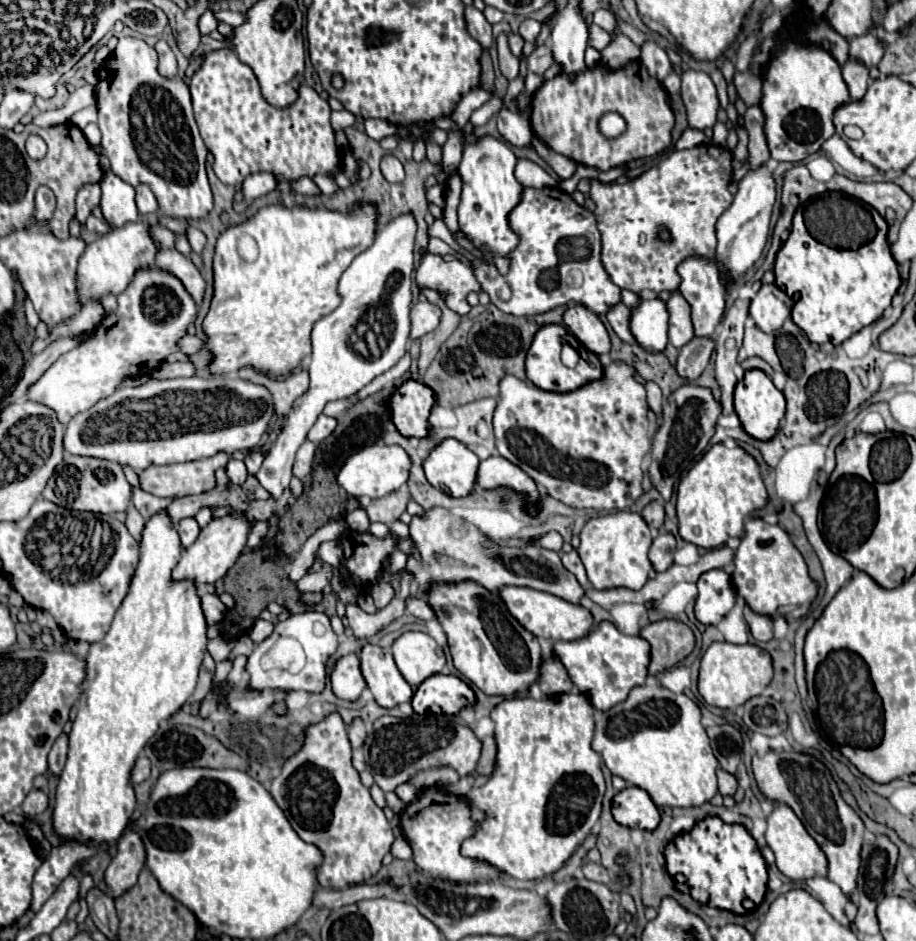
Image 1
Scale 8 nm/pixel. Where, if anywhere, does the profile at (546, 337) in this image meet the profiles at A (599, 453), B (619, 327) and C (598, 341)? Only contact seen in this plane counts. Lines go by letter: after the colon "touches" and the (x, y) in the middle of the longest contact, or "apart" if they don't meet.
A: touches (567, 392)
B: apart
C: touches (592, 352)

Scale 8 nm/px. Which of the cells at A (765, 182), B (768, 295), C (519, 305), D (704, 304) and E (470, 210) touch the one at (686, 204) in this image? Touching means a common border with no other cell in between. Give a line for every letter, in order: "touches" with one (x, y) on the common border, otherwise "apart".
A: touches (716, 225)
B: apart
C: touches (600, 253)
D: touches (681, 261)
E: apart

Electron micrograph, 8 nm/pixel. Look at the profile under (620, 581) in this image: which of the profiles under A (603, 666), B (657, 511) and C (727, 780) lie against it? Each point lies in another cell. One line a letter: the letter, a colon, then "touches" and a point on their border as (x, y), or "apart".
A: apart
B: touches (646, 524)
C: apart

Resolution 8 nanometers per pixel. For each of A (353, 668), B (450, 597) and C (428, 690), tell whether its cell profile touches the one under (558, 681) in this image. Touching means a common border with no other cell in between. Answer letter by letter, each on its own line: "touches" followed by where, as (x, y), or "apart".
A: apart
B: touches (539, 671)
C: apart

